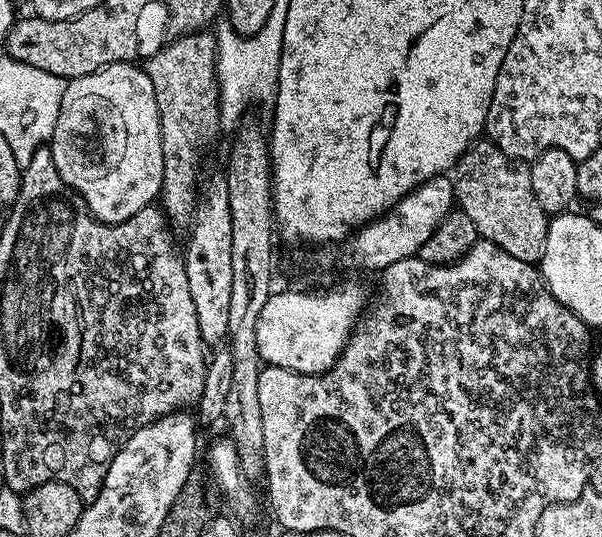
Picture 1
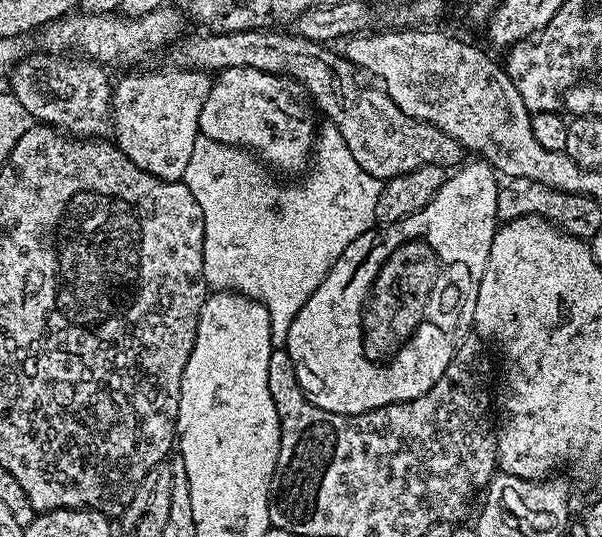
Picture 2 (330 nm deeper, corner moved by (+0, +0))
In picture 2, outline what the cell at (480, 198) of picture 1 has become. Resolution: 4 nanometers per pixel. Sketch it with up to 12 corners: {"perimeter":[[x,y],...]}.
{"perimeter":[[287,31],[189,35],[171,67],[297,80],[382,182],[461,159],[319,40]]}

